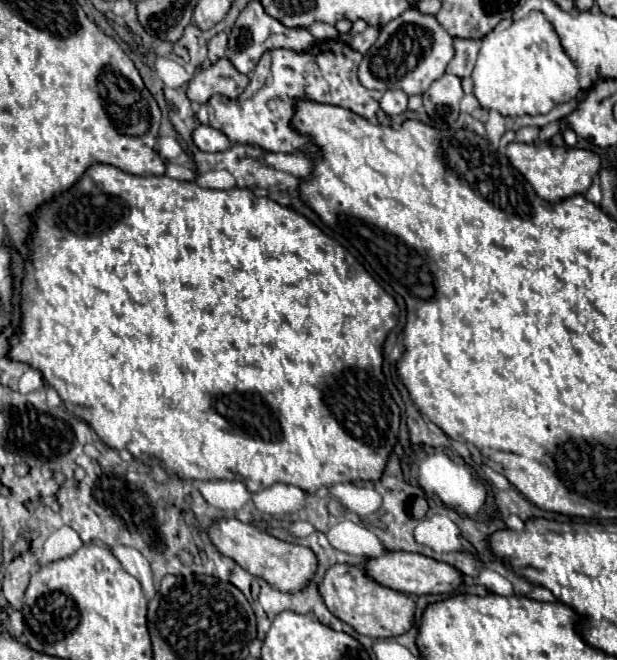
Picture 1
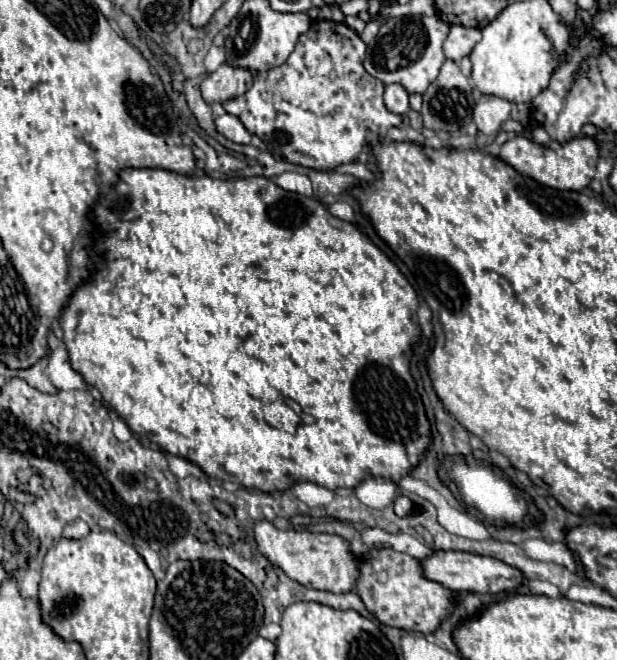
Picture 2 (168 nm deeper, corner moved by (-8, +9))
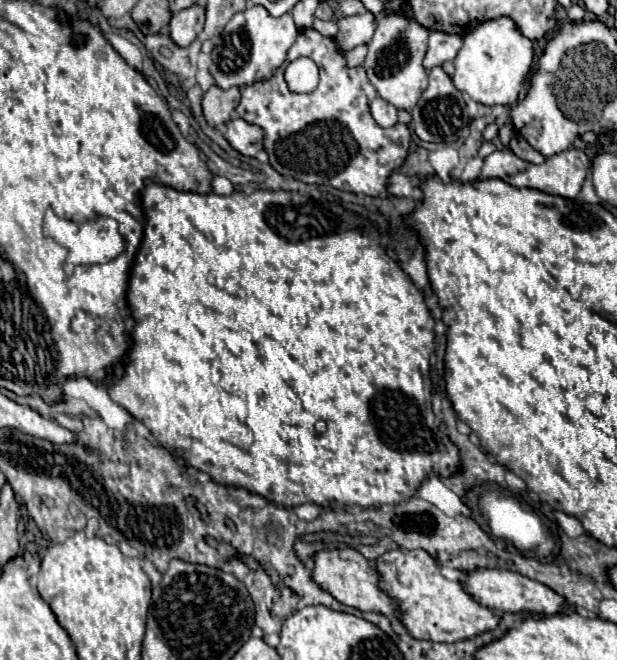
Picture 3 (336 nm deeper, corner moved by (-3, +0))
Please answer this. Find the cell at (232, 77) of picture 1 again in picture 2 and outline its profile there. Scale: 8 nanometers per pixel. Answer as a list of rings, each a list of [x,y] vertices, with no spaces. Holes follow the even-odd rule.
[[[223,63],[215,73],[209,73],[201,83],[201,93],[207,103],[221,103],[233,95],[243,95],[249,89],[251,71]]]

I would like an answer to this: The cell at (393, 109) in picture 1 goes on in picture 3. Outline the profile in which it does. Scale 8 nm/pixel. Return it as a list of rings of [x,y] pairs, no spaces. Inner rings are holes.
[[[380,98],[372,100],[370,112],[372,112],[372,118],[376,120],[376,124],[382,126],[382,128],[390,128],[398,120],[398,110],[392,108],[392,104],[388,104],[386,100],[380,100]]]

